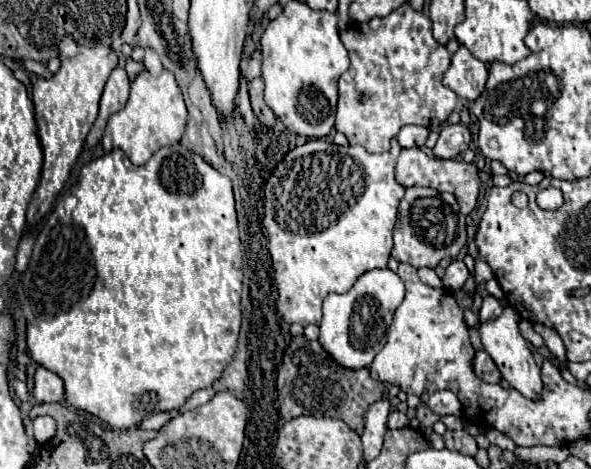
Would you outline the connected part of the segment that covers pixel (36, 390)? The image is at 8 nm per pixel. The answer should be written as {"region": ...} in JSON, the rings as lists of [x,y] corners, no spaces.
{"region":[[[39,366],[33,376],[31,394],[37,402],[59,402],[65,396],[65,386],[63,386],[63,380],[55,372]]]}

